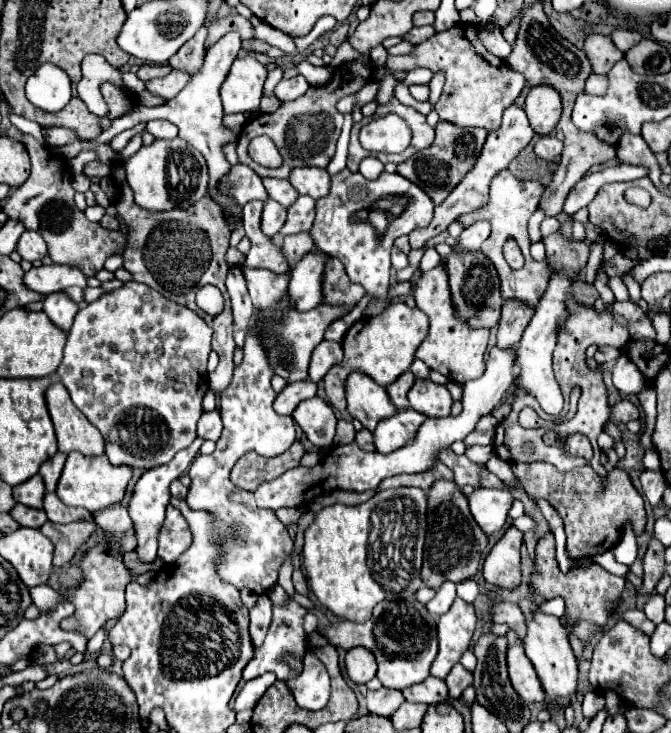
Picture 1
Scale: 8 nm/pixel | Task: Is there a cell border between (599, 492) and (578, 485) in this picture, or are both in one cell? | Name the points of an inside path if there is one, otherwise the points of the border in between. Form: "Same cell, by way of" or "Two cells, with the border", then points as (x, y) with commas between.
Same cell, by way of (590, 489)

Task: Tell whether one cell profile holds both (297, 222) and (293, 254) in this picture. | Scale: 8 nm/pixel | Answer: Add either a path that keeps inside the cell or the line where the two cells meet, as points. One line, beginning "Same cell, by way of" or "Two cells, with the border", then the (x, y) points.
Two cells, with the border (281, 238), (292, 234), (309, 233)

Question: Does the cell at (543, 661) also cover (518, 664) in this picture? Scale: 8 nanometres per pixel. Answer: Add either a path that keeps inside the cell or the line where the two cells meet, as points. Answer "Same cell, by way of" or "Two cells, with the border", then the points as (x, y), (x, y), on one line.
Two cells, with the border (522, 642), (526, 656), (532, 662), (536, 674), (542, 683), (546, 699)

